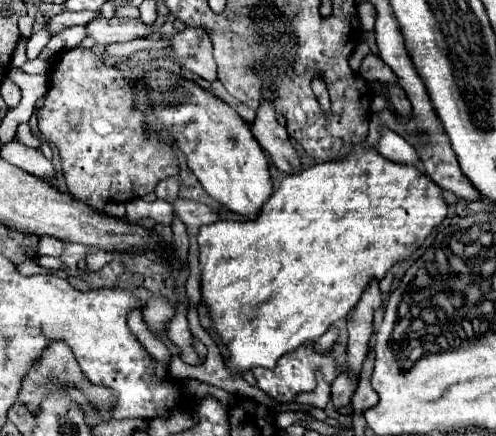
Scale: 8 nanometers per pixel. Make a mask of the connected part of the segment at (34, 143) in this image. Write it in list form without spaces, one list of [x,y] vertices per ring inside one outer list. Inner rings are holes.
[[[27,123],[20,124],[17,128],[18,141],[31,148],[39,149],[41,141],[32,135],[29,125]]]

